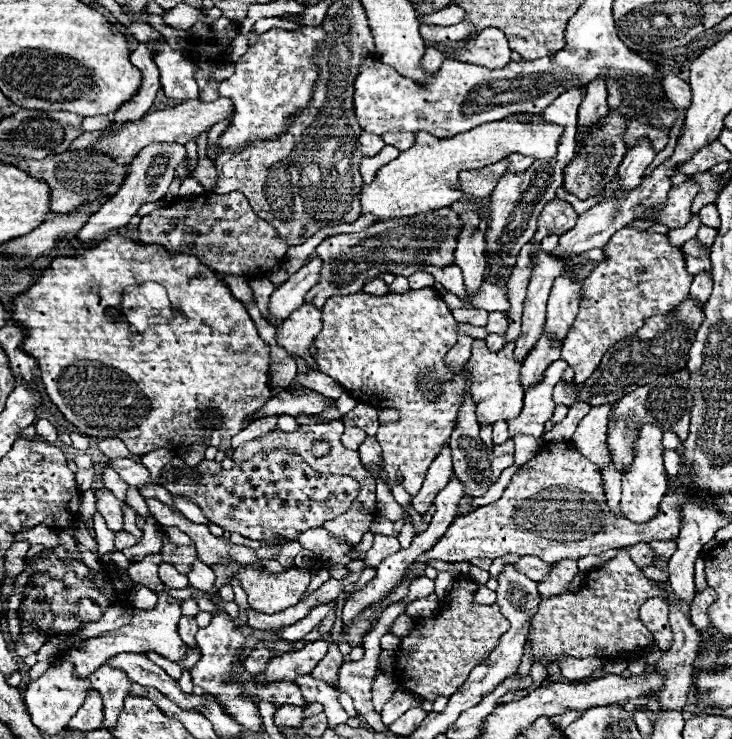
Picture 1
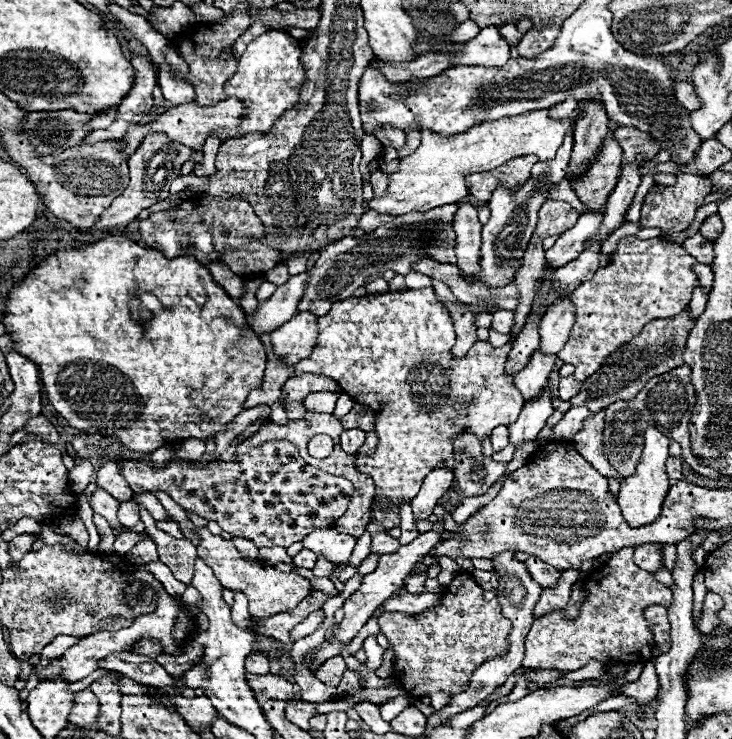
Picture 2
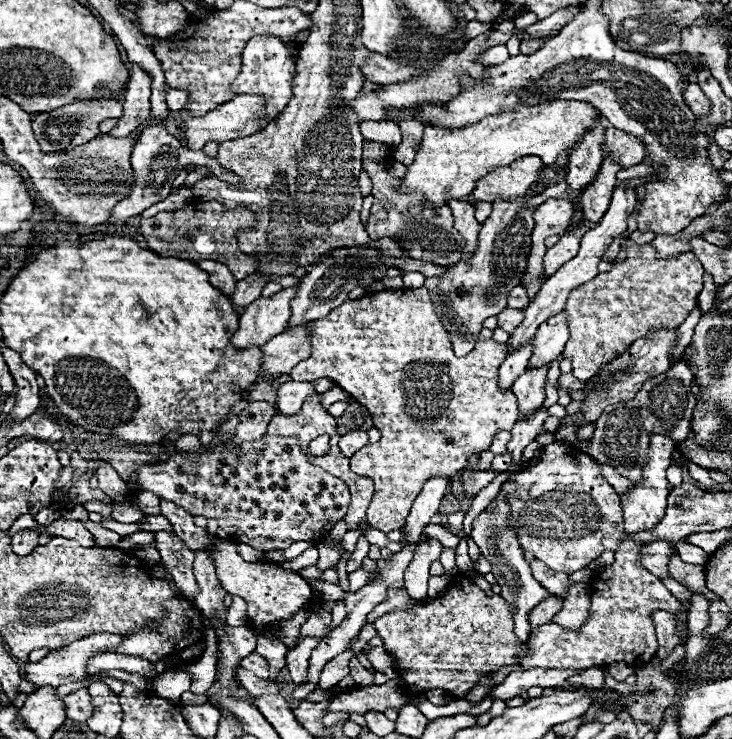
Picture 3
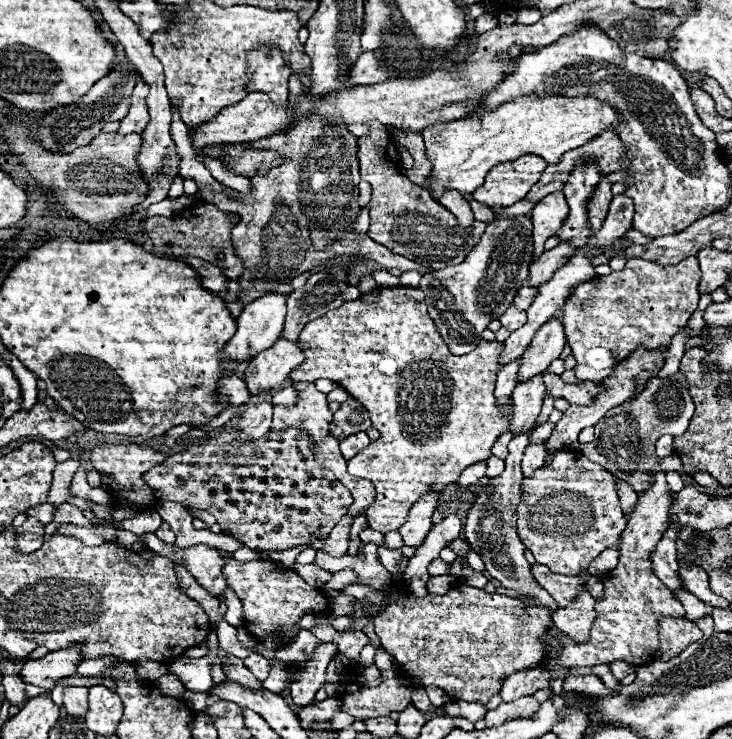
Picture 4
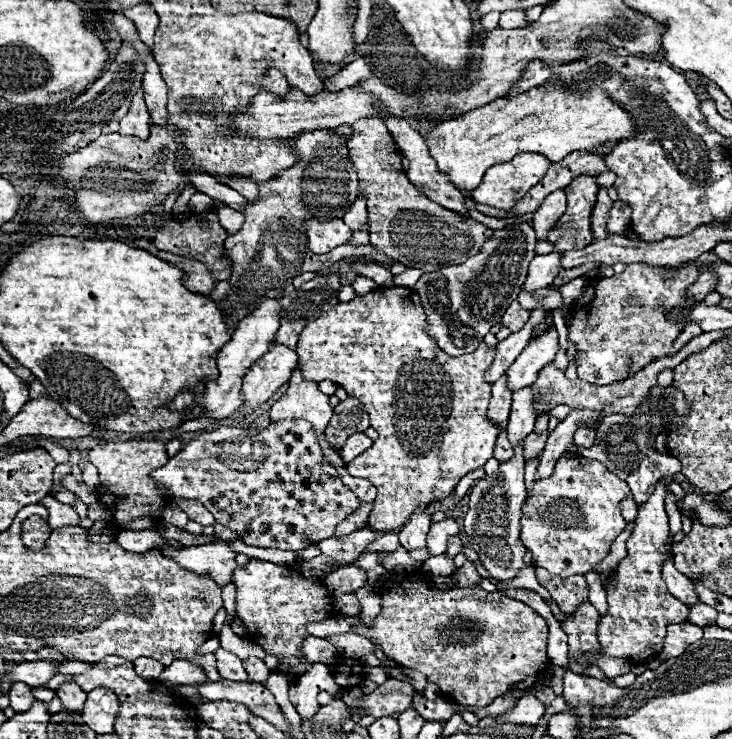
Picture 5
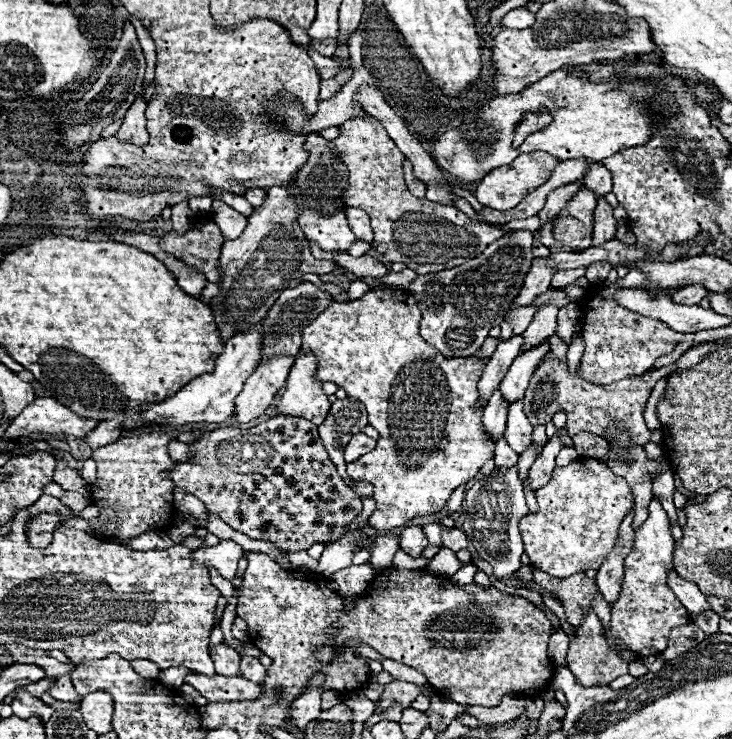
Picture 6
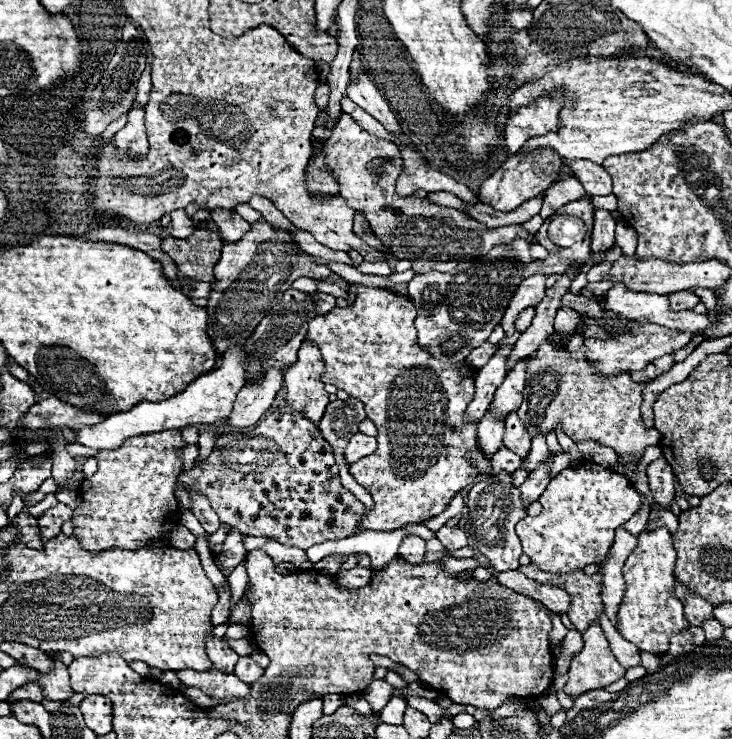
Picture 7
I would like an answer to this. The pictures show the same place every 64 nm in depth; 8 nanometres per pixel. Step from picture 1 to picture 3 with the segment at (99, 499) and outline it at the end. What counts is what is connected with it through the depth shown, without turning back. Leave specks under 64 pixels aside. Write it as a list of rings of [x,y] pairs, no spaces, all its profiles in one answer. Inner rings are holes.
[[[88,500],[88,502],[84,502],[82,506],[84,506],[88,512],[98,512],[98,514],[102,514],[104,518],[112,518],[112,508],[114,508],[112,502],[106,504],[106,502],[100,502],[100,500]]]

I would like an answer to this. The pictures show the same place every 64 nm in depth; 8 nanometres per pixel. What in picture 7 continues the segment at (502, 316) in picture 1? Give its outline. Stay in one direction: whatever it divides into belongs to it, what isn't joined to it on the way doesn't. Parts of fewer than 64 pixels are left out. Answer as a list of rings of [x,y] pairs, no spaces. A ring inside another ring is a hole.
[[[530,306],[530,308],[522,310],[522,312],[518,314],[516,322],[514,322],[514,328],[516,328],[516,332],[518,332],[518,334],[522,334],[522,332],[524,332],[524,330],[530,326],[532,318],[534,318],[534,306]]]

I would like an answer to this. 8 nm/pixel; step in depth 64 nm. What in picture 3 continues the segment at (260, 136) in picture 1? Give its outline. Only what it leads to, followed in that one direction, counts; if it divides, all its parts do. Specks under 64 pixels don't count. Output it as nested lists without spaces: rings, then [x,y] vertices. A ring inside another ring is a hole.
[[[254,36],[244,46],[242,70],[236,82],[232,82],[232,90],[238,94],[262,94],[262,98],[266,100],[264,118],[276,118],[294,96],[292,94],[294,76],[296,76],[296,64],[288,46],[278,36]]]

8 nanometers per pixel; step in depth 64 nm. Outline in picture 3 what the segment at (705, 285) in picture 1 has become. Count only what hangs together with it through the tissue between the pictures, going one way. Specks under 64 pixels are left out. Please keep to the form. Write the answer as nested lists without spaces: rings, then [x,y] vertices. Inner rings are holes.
[[[696,304],[696,308],[688,314],[688,318],[684,320],[684,324],[678,328],[678,342],[674,346],[674,358],[678,358],[678,360],[682,358],[682,352],[690,344],[692,332],[694,332],[694,326],[698,324],[698,320],[700,320],[700,306]]]

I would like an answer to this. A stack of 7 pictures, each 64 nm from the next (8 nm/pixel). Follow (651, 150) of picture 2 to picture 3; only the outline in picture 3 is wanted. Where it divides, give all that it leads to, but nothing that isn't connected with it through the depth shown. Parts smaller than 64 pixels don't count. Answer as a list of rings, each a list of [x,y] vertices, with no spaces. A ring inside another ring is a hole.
[[[614,126],[606,128],[606,138],[604,138],[602,150],[604,150],[604,154],[610,152],[622,168],[630,168],[634,164],[640,164],[646,156],[646,144],[642,144],[638,136],[622,132]]]

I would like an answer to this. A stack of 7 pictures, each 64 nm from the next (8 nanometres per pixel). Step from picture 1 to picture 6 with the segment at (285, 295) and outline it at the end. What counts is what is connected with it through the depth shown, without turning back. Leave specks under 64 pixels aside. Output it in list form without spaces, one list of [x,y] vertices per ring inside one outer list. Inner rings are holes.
[[[266,318],[252,324],[246,332],[234,334],[224,344],[224,352],[216,358],[216,370],[212,374],[202,374],[194,378],[190,384],[186,384],[178,394],[172,398],[166,398],[160,404],[150,404],[142,408],[142,418],[146,422],[158,422],[160,418],[166,418],[168,426],[184,426],[184,424],[200,424],[200,422],[224,422],[234,414],[234,400],[242,392],[244,380],[254,372],[260,354],[262,354],[262,336],[266,336]]]

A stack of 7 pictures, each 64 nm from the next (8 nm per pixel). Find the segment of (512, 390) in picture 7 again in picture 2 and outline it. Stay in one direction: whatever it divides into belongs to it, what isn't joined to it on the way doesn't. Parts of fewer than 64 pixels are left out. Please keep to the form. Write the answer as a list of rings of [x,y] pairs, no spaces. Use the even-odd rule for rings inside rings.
[[[570,294],[554,300],[540,322],[540,348],[544,354],[558,354],[568,342],[574,324],[574,304]]]

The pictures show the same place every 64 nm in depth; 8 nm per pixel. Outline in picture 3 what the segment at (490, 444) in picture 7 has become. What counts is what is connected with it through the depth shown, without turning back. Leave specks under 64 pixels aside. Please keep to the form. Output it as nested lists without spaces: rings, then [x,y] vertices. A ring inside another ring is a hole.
[[[532,340],[518,346],[514,352],[508,354],[504,364],[500,366],[500,386],[510,388],[514,384],[514,378],[518,378],[518,374],[526,370],[530,358],[532,358]]]

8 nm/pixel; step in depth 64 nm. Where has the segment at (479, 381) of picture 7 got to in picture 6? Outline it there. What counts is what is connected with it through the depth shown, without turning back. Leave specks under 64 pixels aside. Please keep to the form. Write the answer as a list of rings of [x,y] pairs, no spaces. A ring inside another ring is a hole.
[[[514,334],[510,340],[504,340],[498,344],[496,352],[492,354],[490,362],[486,364],[482,378],[478,382],[480,388],[480,402],[488,402],[488,398],[492,396],[492,392],[496,390],[496,386],[502,382],[506,370],[510,368],[510,362],[514,362],[514,358],[520,354],[524,336],[522,334]]]

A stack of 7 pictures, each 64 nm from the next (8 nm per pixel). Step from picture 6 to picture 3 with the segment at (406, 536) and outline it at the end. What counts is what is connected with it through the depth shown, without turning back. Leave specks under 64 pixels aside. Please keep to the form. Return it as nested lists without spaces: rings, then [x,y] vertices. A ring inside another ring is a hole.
[[[434,476],[430,478],[424,488],[420,490],[418,498],[412,504],[410,514],[406,516],[406,532],[408,532],[408,542],[418,542],[418,538],[422,538],[422,528],[430,524],[430,518],[438,512],[440,500],[446,494],[448,488],[448,478],[442,476]]]

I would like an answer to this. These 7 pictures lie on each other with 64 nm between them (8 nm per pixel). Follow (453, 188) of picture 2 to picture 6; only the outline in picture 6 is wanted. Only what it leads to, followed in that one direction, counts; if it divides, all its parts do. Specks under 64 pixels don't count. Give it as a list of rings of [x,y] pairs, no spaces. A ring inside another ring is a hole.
[[[562,66],[560,70],[544,76],[518,94],[496,96],[488,104],[480,106],[474,124],[486,128],[488,136],[494,140],[476,144],[472,140],[466,140],[470,130],[460,128],[448,128],[444,134],[440,134],[432,142],[438,166],[452,174],[452,178],[474,184],[482,180],[490,170],[510,164],[522,152],[528,154],[534,150],[542,150],[556,156],[558,160],[586,156],[594,162],[600,162],[622,148],[642,146],[650,138],[654,110],[650,110],[646,102],[634,102],[634,98],[650,98],[650,88],[644,88],[642,84],[626,84],[626,90],[614,90],[610,84],[592,84],[582,76],[574,76],[568,72],[568,68],[572,66]],[[542,108],[546,108],[546,112],[552,116],[552,122],[542,130],[528,134],[526,140],[518,148],[514,148],[512,136],[522,116],[536,114]]]

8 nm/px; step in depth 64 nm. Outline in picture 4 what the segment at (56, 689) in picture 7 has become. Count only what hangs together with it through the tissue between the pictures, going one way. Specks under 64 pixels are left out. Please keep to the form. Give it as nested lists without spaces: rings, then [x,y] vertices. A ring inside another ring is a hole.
[[[70,686],[64,690],[64,708],[70,716],[84,718],[88,714],[88,688]]]

